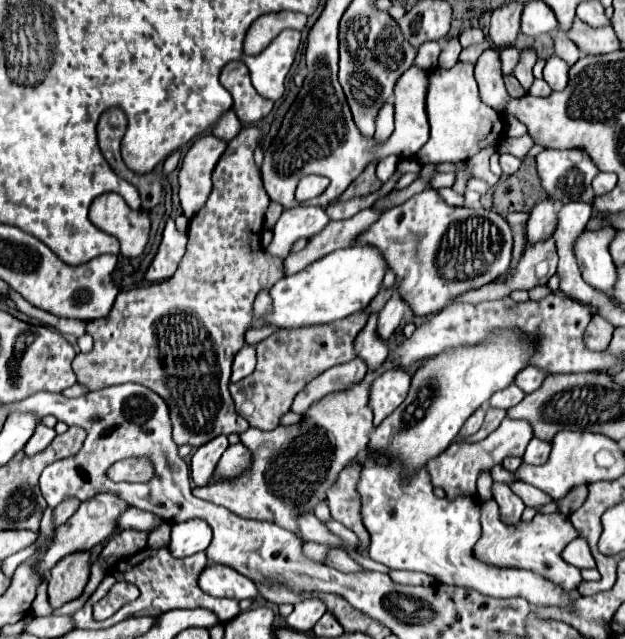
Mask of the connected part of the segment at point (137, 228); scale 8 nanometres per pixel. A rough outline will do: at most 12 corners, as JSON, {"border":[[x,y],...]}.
{"border":[[102,194],[90,220],[120,240],[120,254],[144,252],[151,221],[118,194]]}

